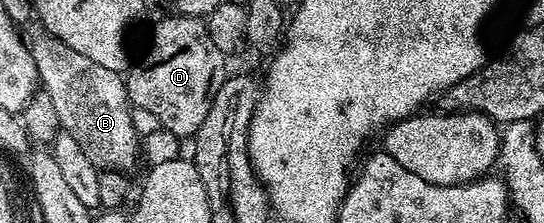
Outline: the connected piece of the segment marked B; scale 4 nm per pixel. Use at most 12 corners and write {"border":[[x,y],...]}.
{"border":[[43,26],[26,43],[61,129],[96,168],[142,156],[125,77]]}

